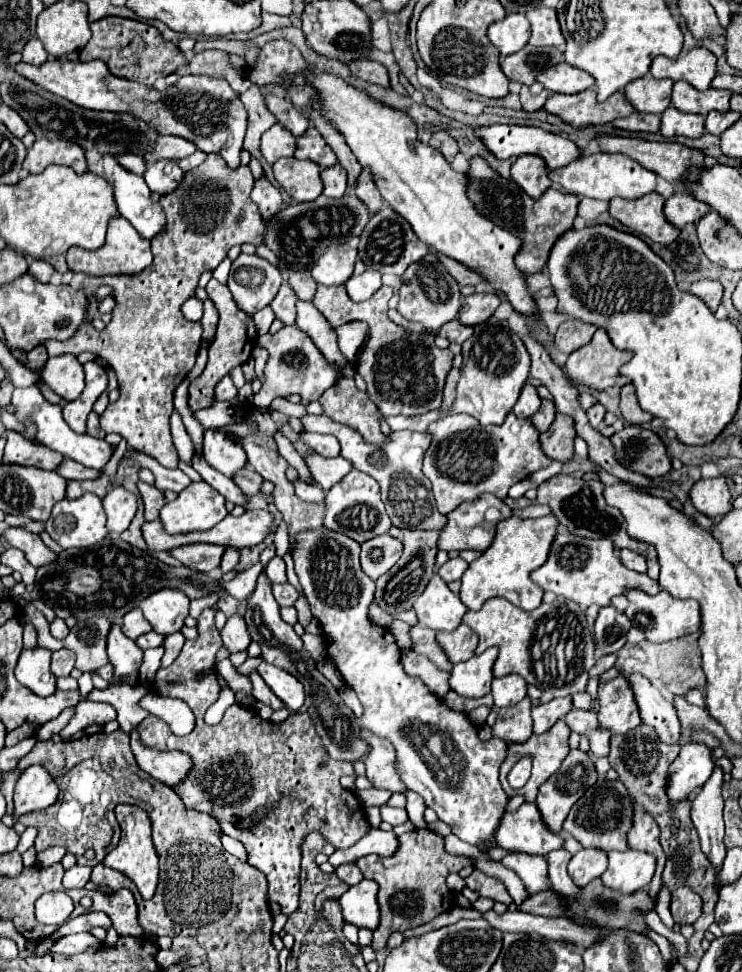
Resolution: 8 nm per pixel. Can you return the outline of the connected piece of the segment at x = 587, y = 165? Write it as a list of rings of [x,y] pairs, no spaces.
[[[590,154],[580,156],[578,160],[550,170],[550,180],[554,180],[560,188],[564,188],[568,194],[580,194],[586,198],[598,198],[598,200],[610,200],[610,198],[640,198],[644,194],[654,192],[656,188],[656,174],[640,166],[636,160],[626,158],[624,154]]]

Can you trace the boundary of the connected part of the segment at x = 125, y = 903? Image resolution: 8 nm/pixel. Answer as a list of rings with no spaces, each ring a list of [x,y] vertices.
[[[70,890],[70,898],[74,900],[72,916],[78,916],[78,900],[80,896],[92,898],[92,910],[102,910],[112,920],[112,926],[120,936],[144,936],[142,926],[136,920],[136,902],[130,890],[118,890],[114,896],[106,896],[90,890]]]

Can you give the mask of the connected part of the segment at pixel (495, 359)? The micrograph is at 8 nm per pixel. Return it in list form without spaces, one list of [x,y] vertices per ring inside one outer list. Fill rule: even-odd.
[[[490,318],[474,326],[474,334],[464,342],[462,348],[464,364],[462,376],[458,382],[458,396],[454,400],[454,414],[464,412],[474,416],[482,426],[496,424],[500,426],[506,414],[516,404],[520,390],[530,374],[530,354],[524,348],[524,342],[514,334],[508,322],[498,322]]]

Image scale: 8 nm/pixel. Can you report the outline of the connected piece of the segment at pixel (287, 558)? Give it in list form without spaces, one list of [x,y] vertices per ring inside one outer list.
[[[288,552],[287,554],[285,554],[283,556],[283,560],[286,563],[286,570],[287,570],[286,575],[287,575],[288,582],[290,582],[290,584],[295,586],[295,588],[298,590],[298,592],[302,596],[304,596],[304,594],[302,594],[302,587],[300,586],[299,579],[294,571],[294,563],[293,563],[290,552]]]

